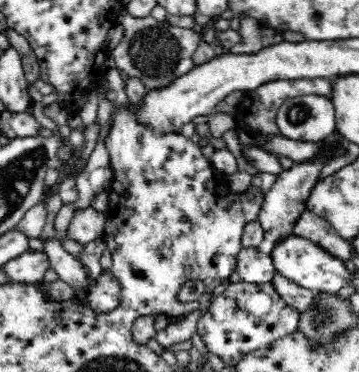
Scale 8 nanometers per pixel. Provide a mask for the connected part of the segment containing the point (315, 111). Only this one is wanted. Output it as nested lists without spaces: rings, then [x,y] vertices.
[[[317,94],[286,99],[277,109],[275,121],[281,135],[303,142],[322,142],[337,123],[332,99]]]

